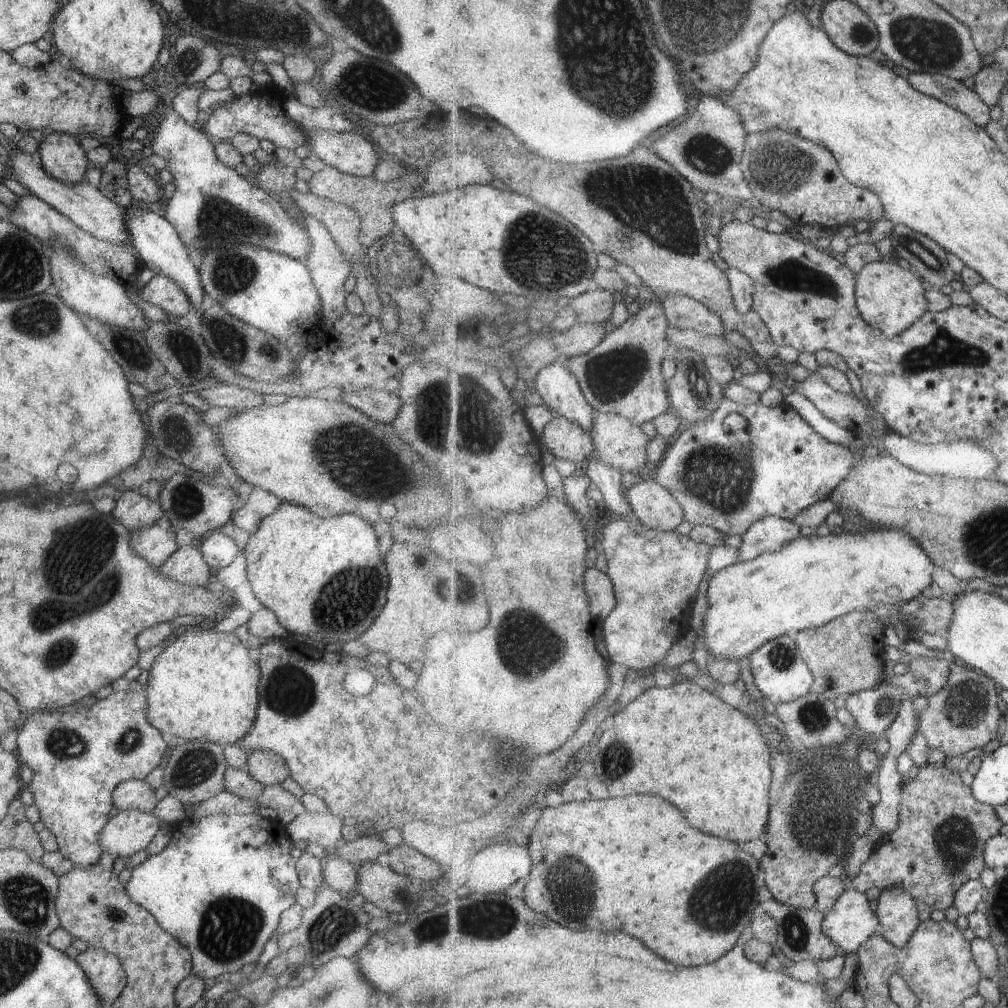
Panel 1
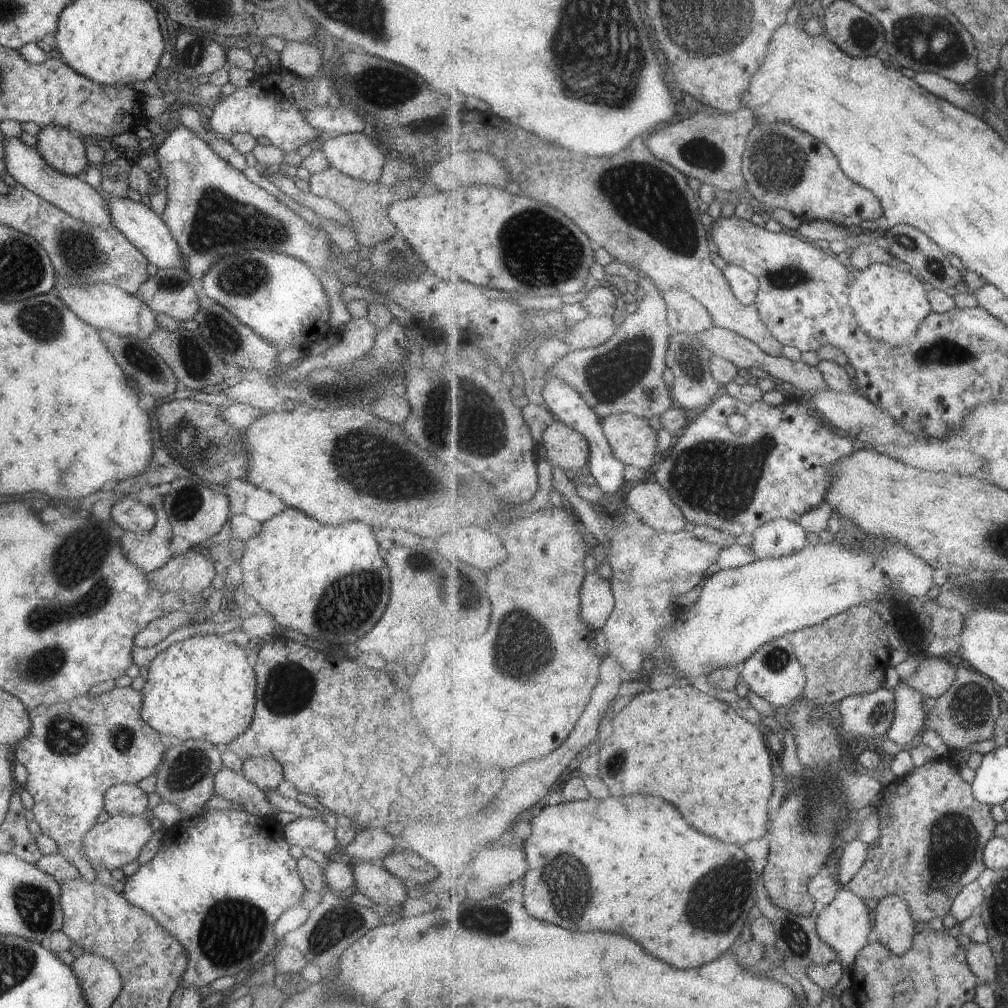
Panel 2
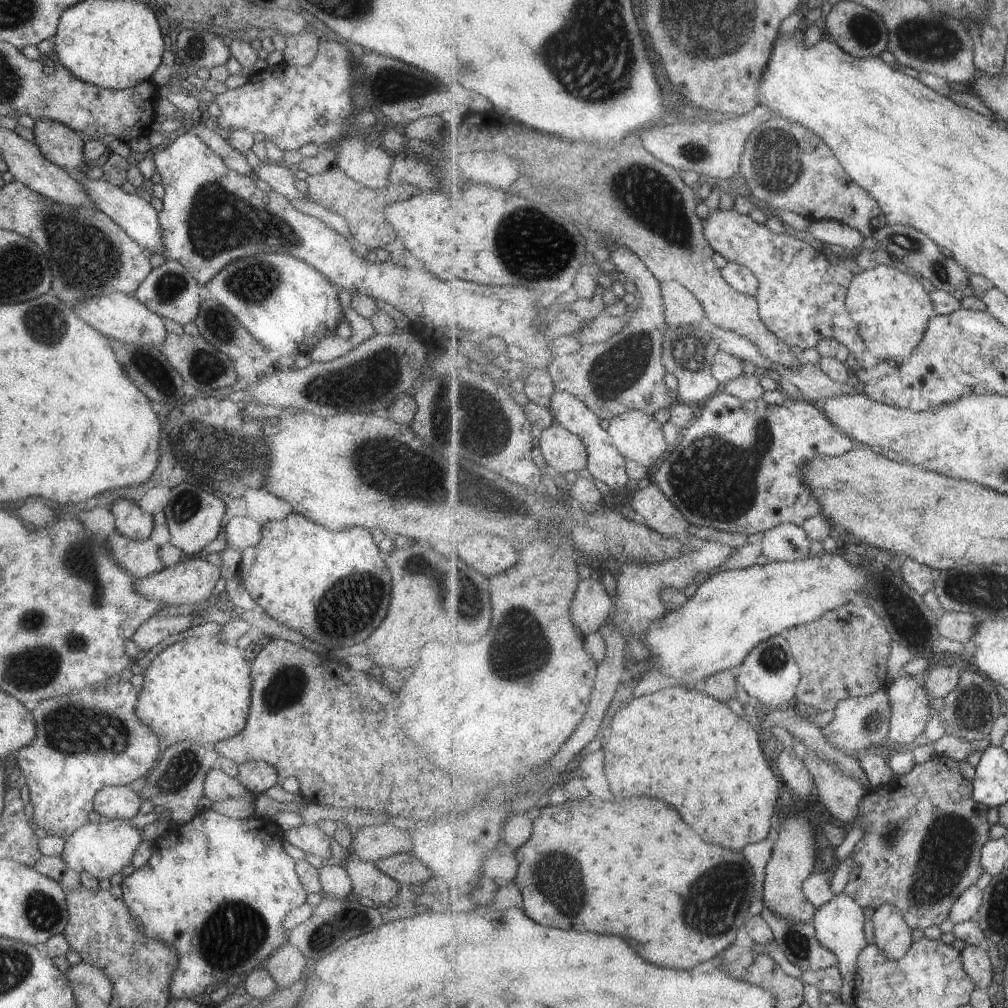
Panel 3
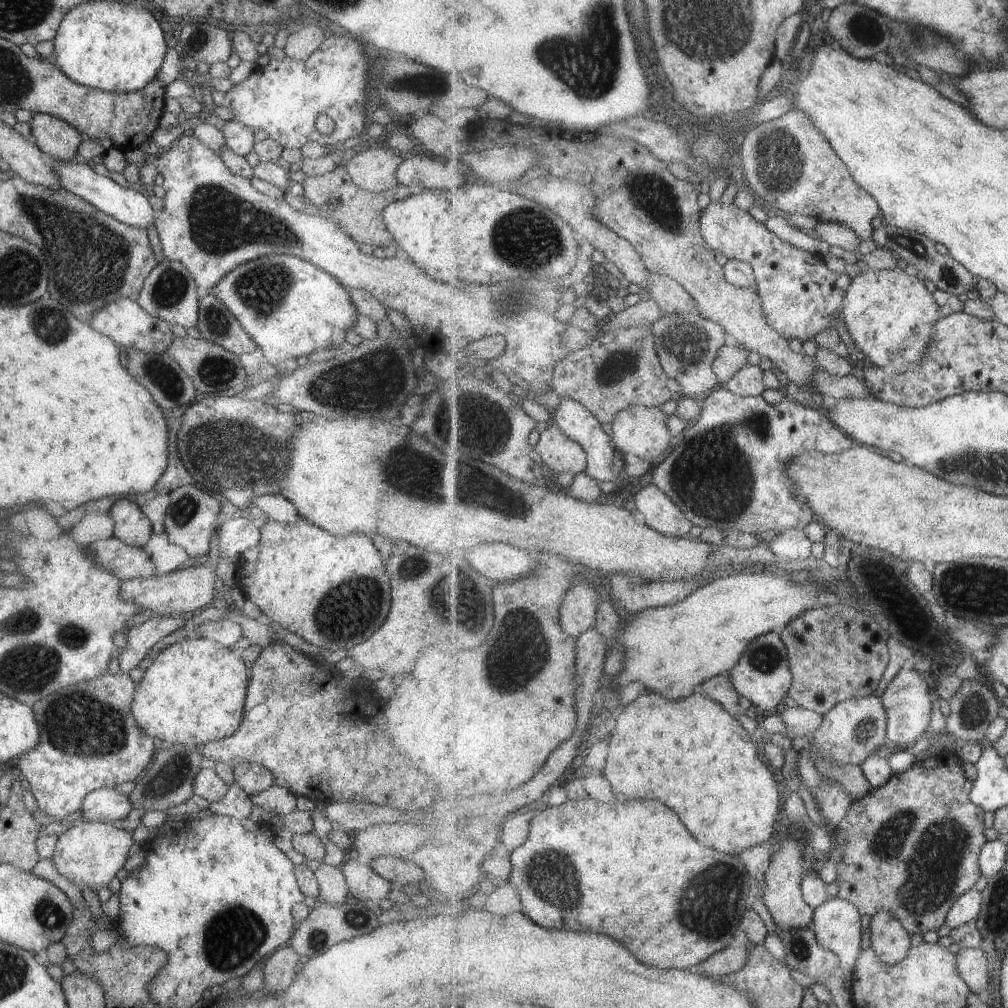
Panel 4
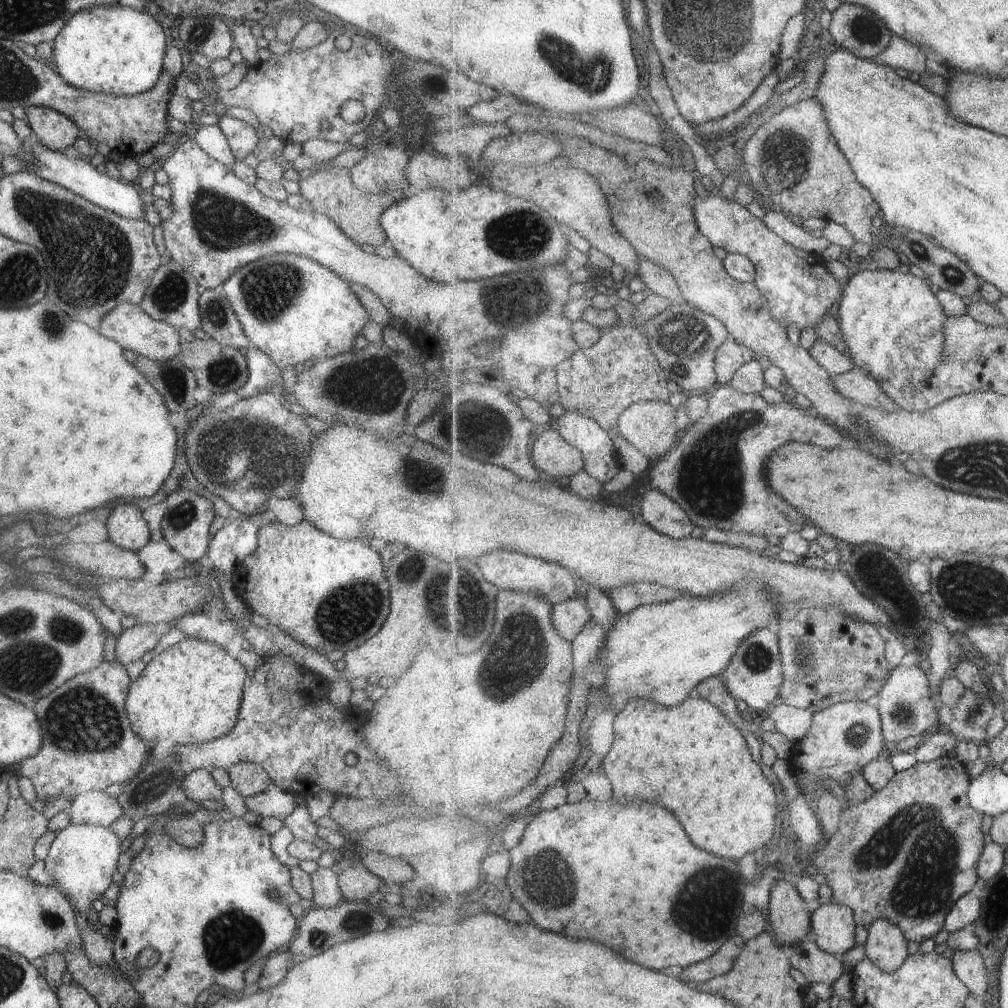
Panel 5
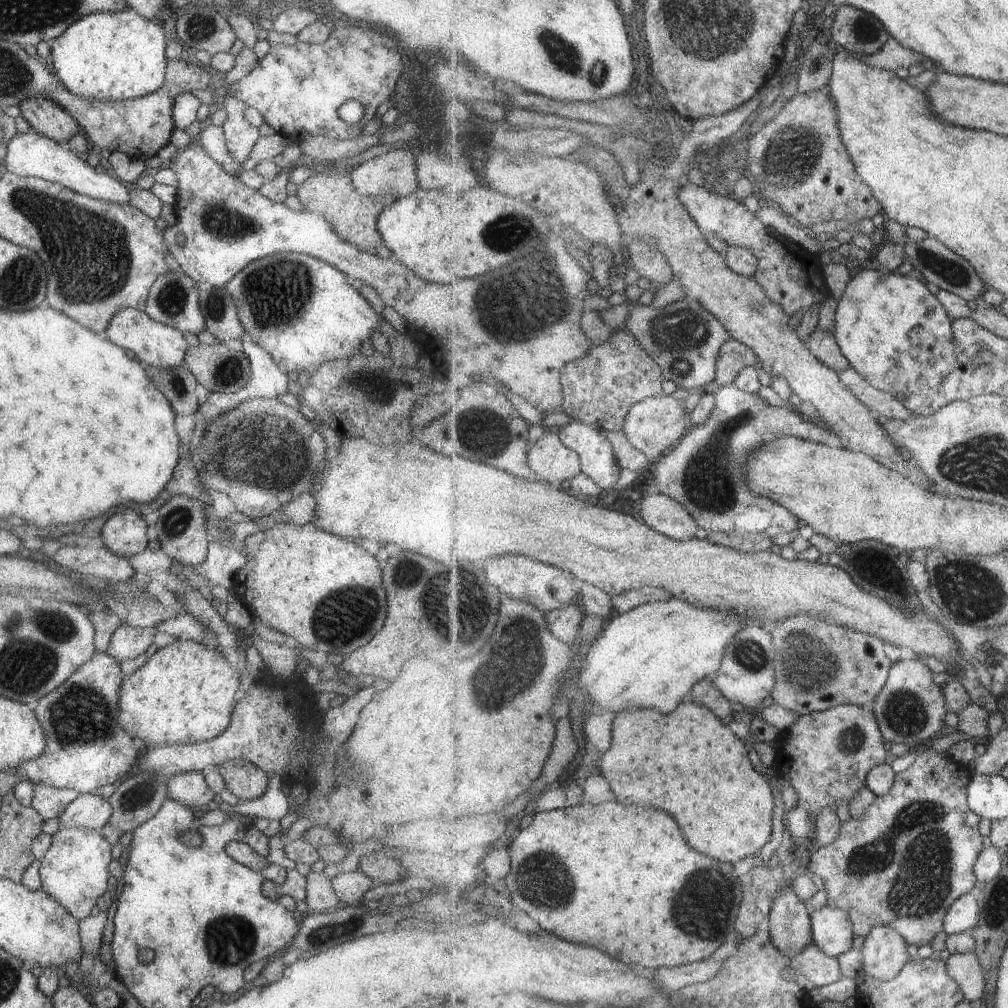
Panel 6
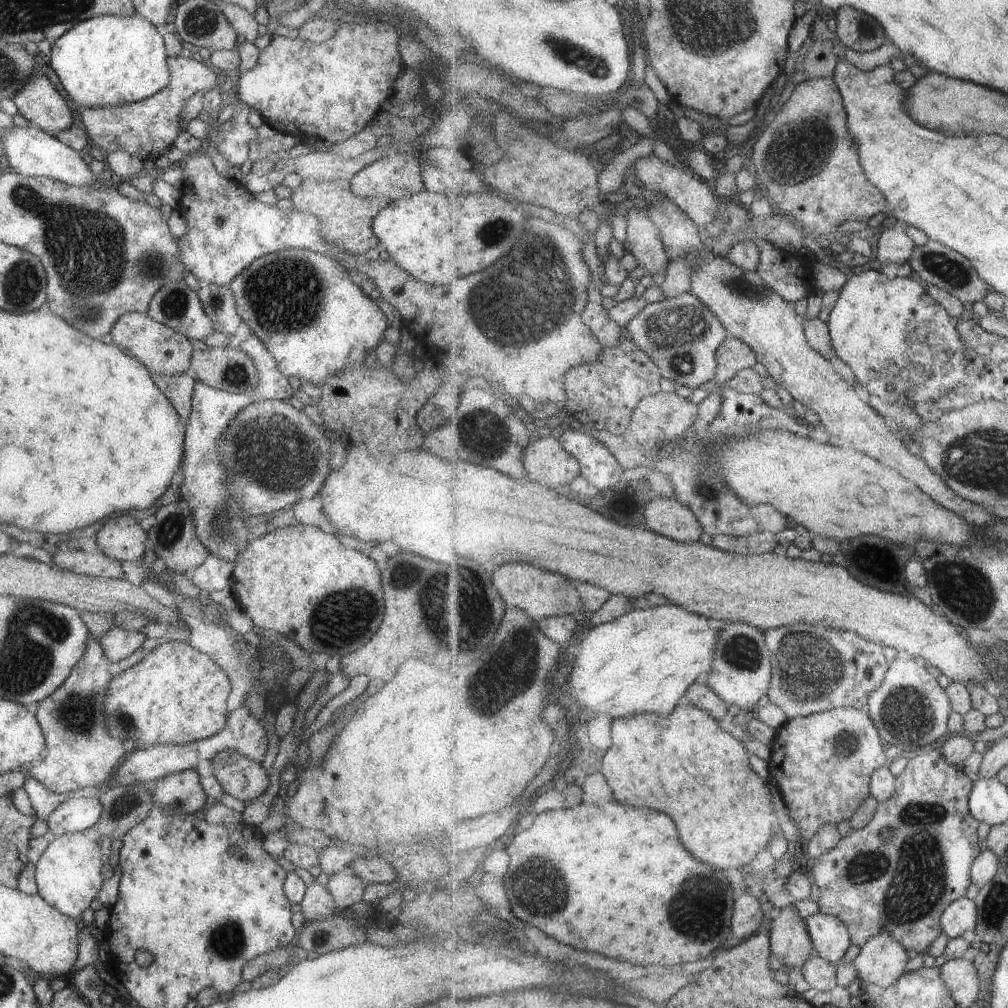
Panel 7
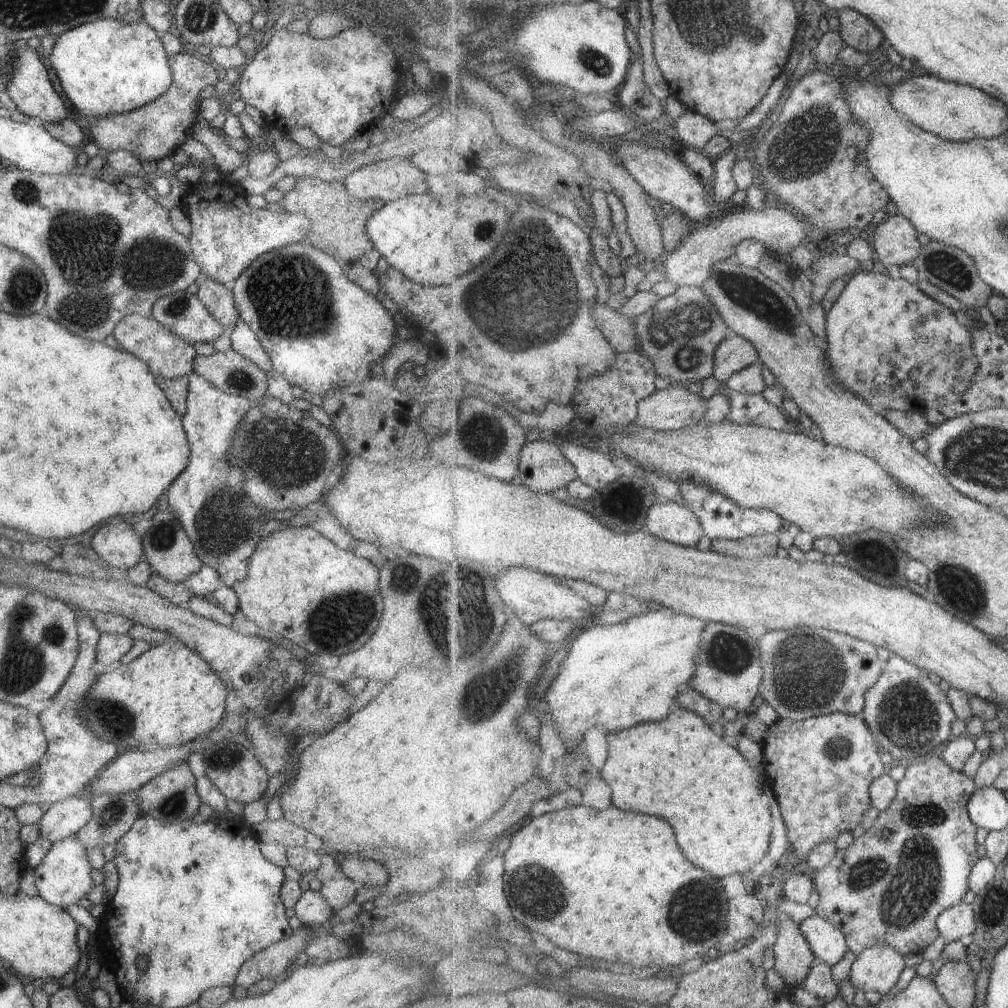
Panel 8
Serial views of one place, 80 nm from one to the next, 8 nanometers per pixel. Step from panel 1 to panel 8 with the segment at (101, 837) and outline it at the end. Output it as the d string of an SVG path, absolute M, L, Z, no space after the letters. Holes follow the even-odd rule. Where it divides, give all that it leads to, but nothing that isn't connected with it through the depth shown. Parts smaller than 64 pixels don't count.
M66 837L51 843L51 848L33 868L34 884L42 900L66 910L69 905L77 906L81 898L86 898L87 893L94 886L90 876L93 868L86 858L87 850L79 838Z

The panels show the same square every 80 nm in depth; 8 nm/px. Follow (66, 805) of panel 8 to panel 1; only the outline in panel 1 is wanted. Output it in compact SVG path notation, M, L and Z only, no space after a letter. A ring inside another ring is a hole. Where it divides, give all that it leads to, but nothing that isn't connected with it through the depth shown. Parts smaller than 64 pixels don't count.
M129 779L116 784L111 791L112 806L119 811L135 809L151 813L158 800L143 780Z

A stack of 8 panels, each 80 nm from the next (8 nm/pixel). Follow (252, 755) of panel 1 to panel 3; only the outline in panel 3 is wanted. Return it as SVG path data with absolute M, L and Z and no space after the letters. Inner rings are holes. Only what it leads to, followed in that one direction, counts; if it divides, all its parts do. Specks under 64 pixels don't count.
M245 761L238 765L236 779L253 796L263 793L278 782L275 768L260 761Z

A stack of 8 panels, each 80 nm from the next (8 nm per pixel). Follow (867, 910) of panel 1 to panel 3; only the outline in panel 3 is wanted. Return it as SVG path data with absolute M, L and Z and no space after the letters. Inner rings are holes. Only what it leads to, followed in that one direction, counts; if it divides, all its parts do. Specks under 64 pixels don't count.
M845 893L835 895L833 900L820 906L816 909L814 916L813 925L816 928L818 939L825 948L838 956L840 973L844 980L842 1000L844 1004L849 1006L856 1004L855 981L857 980L858 958L868 945L865 923L865 912L863 912L861 905Z

